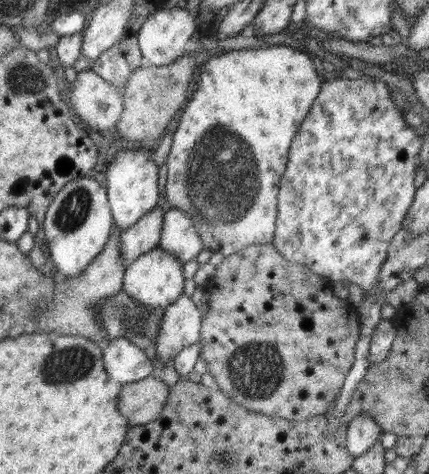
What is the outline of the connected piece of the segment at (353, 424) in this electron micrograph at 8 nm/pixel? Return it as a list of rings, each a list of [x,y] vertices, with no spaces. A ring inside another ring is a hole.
[[[362,412],[352,419],[347,427],[347,450],[351,458],[366,453],[380,441],[383,429],[366,413]]]

